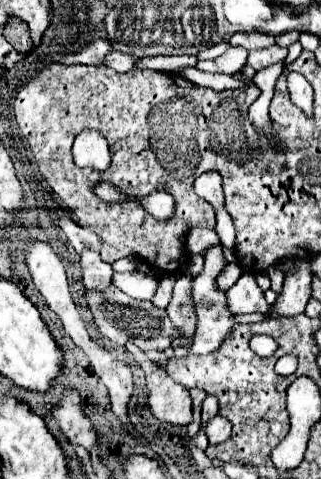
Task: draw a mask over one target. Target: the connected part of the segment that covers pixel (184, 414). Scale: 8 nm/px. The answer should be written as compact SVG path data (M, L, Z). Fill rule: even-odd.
M135 348L137 352L131 352L137 360L137 364L143 368L147 378L147 390L149 390L149 408L155 418L171 424L187 426L191 422L191 410L193 400L189 390L175 382L159 364L149 360L145 352Z

